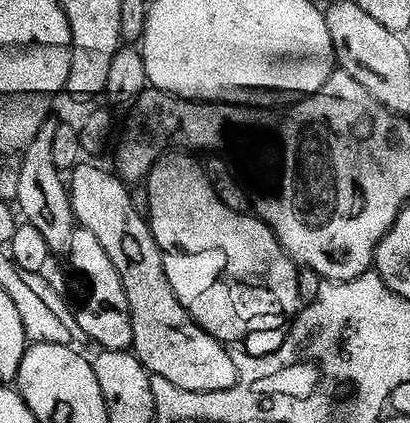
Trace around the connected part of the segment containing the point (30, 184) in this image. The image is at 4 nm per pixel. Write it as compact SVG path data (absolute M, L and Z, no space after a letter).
M42 122L42 135L38 139L32 137L34 147L28 144L20 152L20 182L16 188L16 207L25 222L36 225L37 231L48 241L48 249L52 253L69 252L72 233L76 226L74 210L70 204L70 193L63 172L56 169L56 161L52 161L52 142L50 135L56 137L59 123Z

